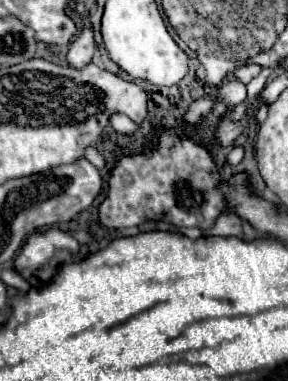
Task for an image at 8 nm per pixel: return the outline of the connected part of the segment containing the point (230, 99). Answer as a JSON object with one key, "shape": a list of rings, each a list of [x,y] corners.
{"shape":[[[235,80],[224,81],[218,88],[217,100],[228,106],[236,106],[247,99],[246,85]]]}

